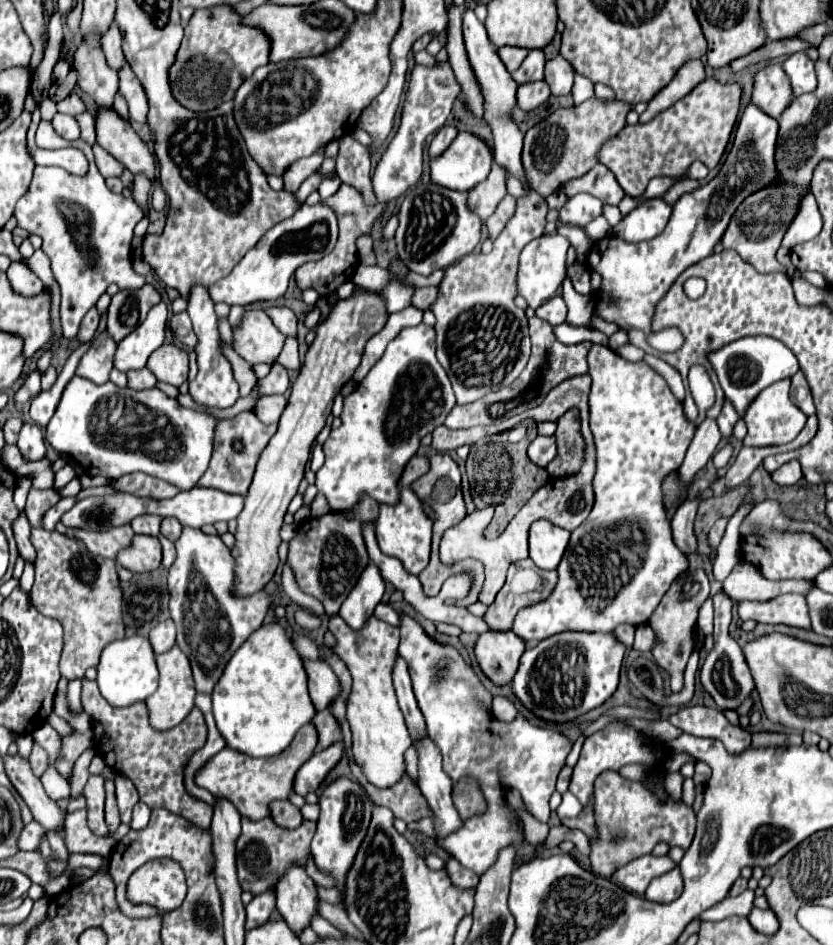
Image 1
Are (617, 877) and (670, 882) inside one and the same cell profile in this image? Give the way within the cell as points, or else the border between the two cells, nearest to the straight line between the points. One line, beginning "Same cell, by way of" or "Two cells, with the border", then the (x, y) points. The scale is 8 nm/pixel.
Two cells, with the border (644, 898), (647, 887), (653, 882), (653, 879), (657, 879), (657, 877), (661, 877), (661, 875), (665, 875), (665, 873), (678, 868)

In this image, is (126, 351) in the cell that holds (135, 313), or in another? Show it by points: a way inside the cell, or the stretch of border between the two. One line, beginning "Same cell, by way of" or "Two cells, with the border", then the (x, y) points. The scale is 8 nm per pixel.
Two cells, with the border (118, 344), (125, 337), (128, 337), (131, 331), (137, 329), (147, 318), (151, 307), (159, 304), (162, 300)

